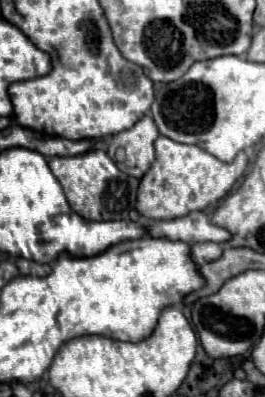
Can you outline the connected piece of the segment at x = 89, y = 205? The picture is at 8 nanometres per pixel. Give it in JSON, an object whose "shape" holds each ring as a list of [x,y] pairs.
{"shape":[[[100,148],[78,156],[54,156],[48,164],[52,174],[62,184],[72,210],[88,220],[126,220],[136,204],[138,178],[120,172],[110,156]]]}

